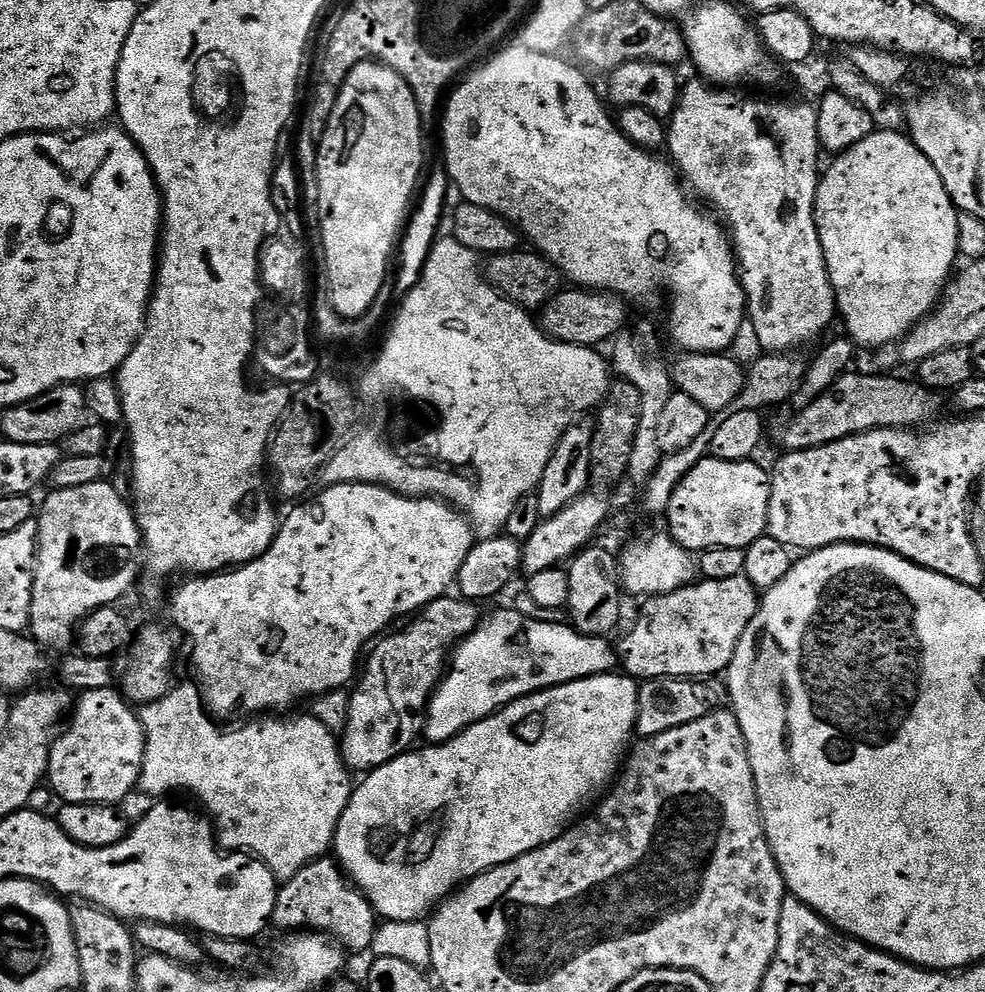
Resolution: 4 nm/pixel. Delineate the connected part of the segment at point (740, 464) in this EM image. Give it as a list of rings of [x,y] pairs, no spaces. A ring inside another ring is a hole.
[[[705,458],[674,490],[666,511],[666,532],[692,554],[705,552],[714,546],[749,548],[768,531],[770,506],[770,476],[751,460],[713,460]]]

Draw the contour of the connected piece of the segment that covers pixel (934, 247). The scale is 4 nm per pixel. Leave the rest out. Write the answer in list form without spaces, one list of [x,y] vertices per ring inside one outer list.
[[[874,130],[833,160],[836,161],[829,168],[827,165],[820,177],[814,218],[828,278],[836,295],[838,316],[841,321],[844,319],[844,328],[849,332],[845,333],[853,344],[892,344],[936,307],[942,289],[949,283],[960,250],[960,212],[950,194],[946,194],[938,170],[930,166],[930,158],[903,131]]]

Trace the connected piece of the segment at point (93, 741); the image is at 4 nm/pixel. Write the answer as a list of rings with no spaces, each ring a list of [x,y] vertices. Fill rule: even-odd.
[[[115,687],[99,688],[98,690],[89,690],[88,692],[80,692],[78,699],[75,701],[74,709],[76,713],[72,716],[72,721],[68,724],[68,729],[64,733],[61,731],[59,735],[53,739],[52,742],[52,754],[48,759],[48,775],[46,777],[47,783],[50,785],[53,793],[57,797],[60,796],[64,804],[78,804],[78,803],[90,803],[90,804],[109,804],[120,806],[123,805],[123,800],[133,791],[137,791],[140,775],[142,774],[142,766],[144,765],[144,727],[140,721],[137,709],[133,707],[129,701],[125,700],[123,695]]]

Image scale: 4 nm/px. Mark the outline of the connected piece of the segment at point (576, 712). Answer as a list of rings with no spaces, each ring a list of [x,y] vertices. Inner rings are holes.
[[[627,674],[616,675],[587,676],[581,680],[566,682],[553,688],[544,688],[541,692],[531,692],[528,696],[523,696],[521,700],[515,700],[505,708],[498,709],[495,714],[486,717],[485,720],[474,722],[452,740],[446,741],[445,744],[417,747],[415,750],[404,752],[398,758],[394,758],[382,766],[373,768],[361,779],[364,780],[361,784],[359,781],[353,787],[352,798],[342,814],[336,831],[334,856],[340,867],[344,869],[344,875],[371,902],[377,917],[394,922],[423,921],[433,909],[443,904],[449,896],[468,881],[473,880],[475,876],[481,876],[491,868],[502,866],[530,850],[538,850],[542,846],[554,842],[572,827],[577,817],[585,811],[583,808],[588,803],[591,805],[593,802],[599,801],[613,787],[614,781],[625,763],[626,753],[634,740],[638,694],[640,693],[640,684],[633,677]]]

